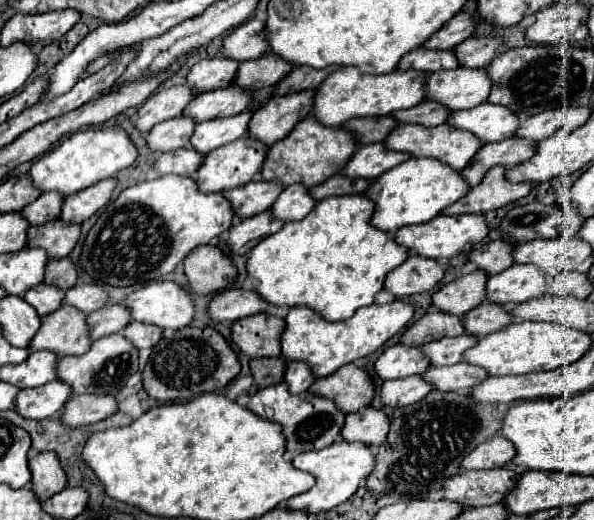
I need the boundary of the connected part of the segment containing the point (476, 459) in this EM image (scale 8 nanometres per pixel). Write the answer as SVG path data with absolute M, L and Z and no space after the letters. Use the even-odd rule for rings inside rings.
M494 435L480 447L476 447L470 455L466 455L460 467L466 471L498 469L510 461L510 455L514 455L514 447L510 447L510 443L506 443L506 439L502 439L500 435Z

